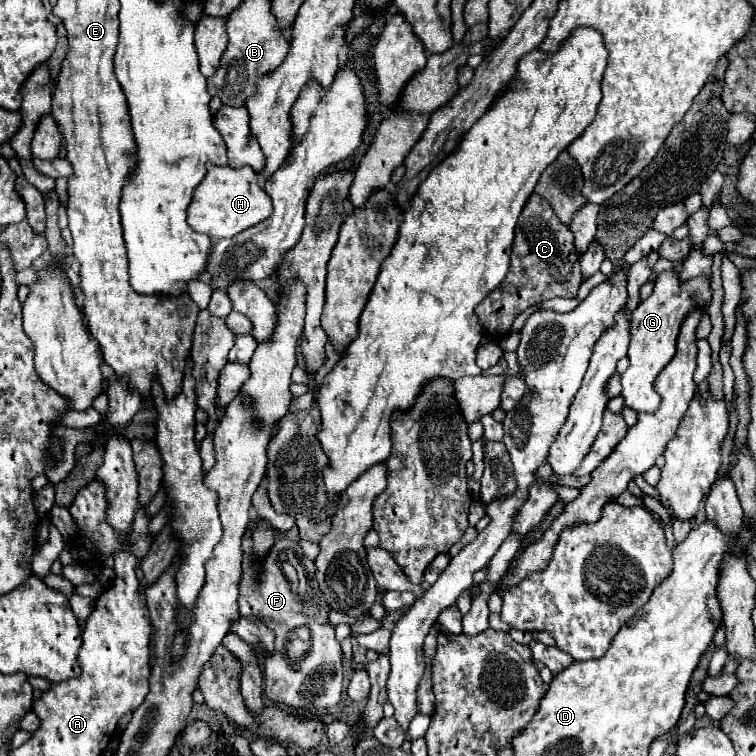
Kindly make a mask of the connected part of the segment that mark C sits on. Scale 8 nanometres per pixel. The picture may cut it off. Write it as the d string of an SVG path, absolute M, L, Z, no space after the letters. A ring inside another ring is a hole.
M532 193L516 225L510 269L504 281L494 291L490 291L476 307L476 315L486 335L506 335L518 313L546 299L554 297L572 299L578 295L580 285L582 275L572 231L566 225L562 225L562 221L558 221L556 213L542 197Z

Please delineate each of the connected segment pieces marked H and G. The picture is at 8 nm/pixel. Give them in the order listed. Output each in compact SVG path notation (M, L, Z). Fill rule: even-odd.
M210 165L206 179L194 191L194 199L188 207L188 225L194 231L204 233L214 241L230 239L236 233L268 219L270 213L272 213L272 201L260 187L258 175L254 173L252 167L234 169L230 165L224 167Z
M664 271L654 281L654 293L632 311L630 347L628 347L630 367L622 373L622 397L628 409L636 413L654 413L658 409L662 399L658 397L654 389L654 381L676 353L680 323L694 307L710 303L710 295L712 295L712 289L706 277L702 277L702 281L692 279L680 285L678 275L674 271Z

